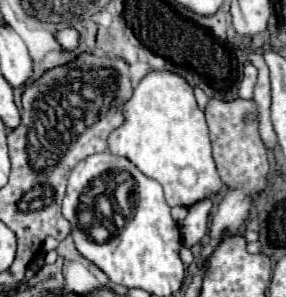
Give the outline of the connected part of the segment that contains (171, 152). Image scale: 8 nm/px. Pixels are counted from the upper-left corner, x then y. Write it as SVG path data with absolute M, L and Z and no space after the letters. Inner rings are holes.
M172 71L148 73L122 109L124 123L108 139L110 153L130 159L146 177L164 187L170 207L190 207L222 189L210 147L206 117L188 81Z

